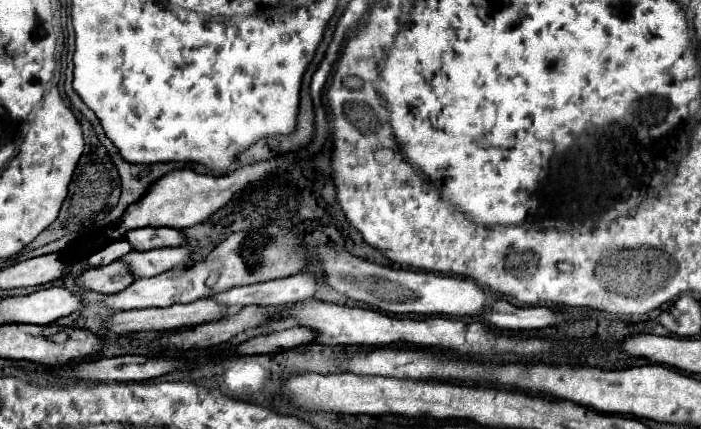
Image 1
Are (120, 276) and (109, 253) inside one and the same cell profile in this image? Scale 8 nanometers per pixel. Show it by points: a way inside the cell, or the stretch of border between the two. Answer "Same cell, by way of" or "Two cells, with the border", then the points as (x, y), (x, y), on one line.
Two cells, with the border (86, 267), (103, 267), (104, 265), (109, 265), (114, 261), (120, 260)

